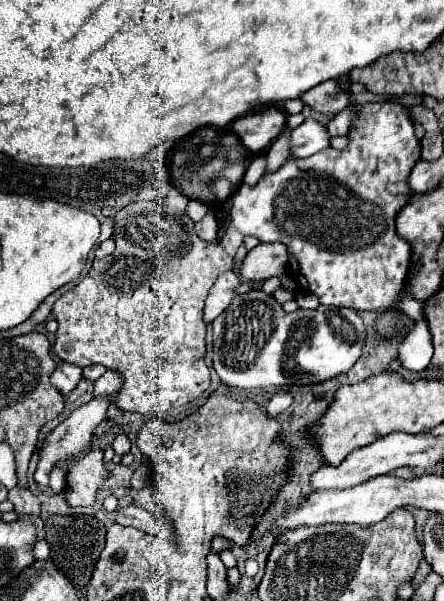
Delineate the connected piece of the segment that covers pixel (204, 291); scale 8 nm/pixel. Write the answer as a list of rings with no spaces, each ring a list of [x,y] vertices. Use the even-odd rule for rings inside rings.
[[[134,202],[124,206],[122,210],[116,212],[114,222],[112,222],[112,238],[116,242],[114,252],[100,260],[94,262],[90,272],[86,274],[86,278],[74,286],[72,290],[68,290],[64,296],[60,296],[54,302],[52,314],[58,320],[58,332],[56,332],[56,342],[54,342],[54,352],[60,360],[64,362],[72,362],[78,366],[88,366],[88,364],[104,364],[106,368],[114,368],[118,372],[122,372],[124,376],[124,388],[116,394],[114,404],[118,404],[122,410],[128,412],[138,412],[138,414],[148,414],[148,412],[166,412],[170,408],[176,406],[184,406],[194,402],[208,386],[210,386],[210,372],[208,366],[204,362],[204,354],[206,354],[206,344],[204,344],[204,336],[206,336],[206,324],[204,324],[204,300],[208,296],[208,290],[212,288],[214,280],[232,270],[234,268],[234,258],[230,254],[226,254],[226,250],[220,246],[220,242],[204,242],[200,240],[194,230],[192,230],[192,222],[190,218],[186,218],[186,214],[174,206],[168,206],[164,202]]]

